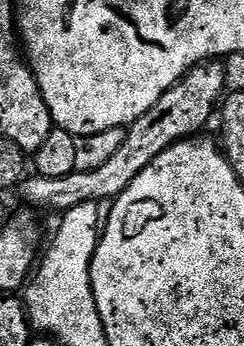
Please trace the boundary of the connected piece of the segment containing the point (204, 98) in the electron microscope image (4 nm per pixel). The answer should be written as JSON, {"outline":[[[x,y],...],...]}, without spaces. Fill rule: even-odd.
{"outline":[[[208,61],[199,63],[193,69],[189,69],[169,90],[145,113],[145,117],[137,117],[137,121],[126,128],[127,136],[125,145],[92,171],[75,171],[69,177],[45,177],[36,174],[28,177],[21,184],[21,192],[31,203],[39,207],[52,207],[56,213],[62,213],[73,209],[77,205],[86,203],[99,203],[103,199],[116,200],[129,185],[133,185],[135,178],[142,173],[165,149],[169,149],[174,143],[181,143],[200,134],[199,131],[211,118],[216,118],[217,108],[224,98],[227,86],[225,85],[225,69],[222,62]]]}

